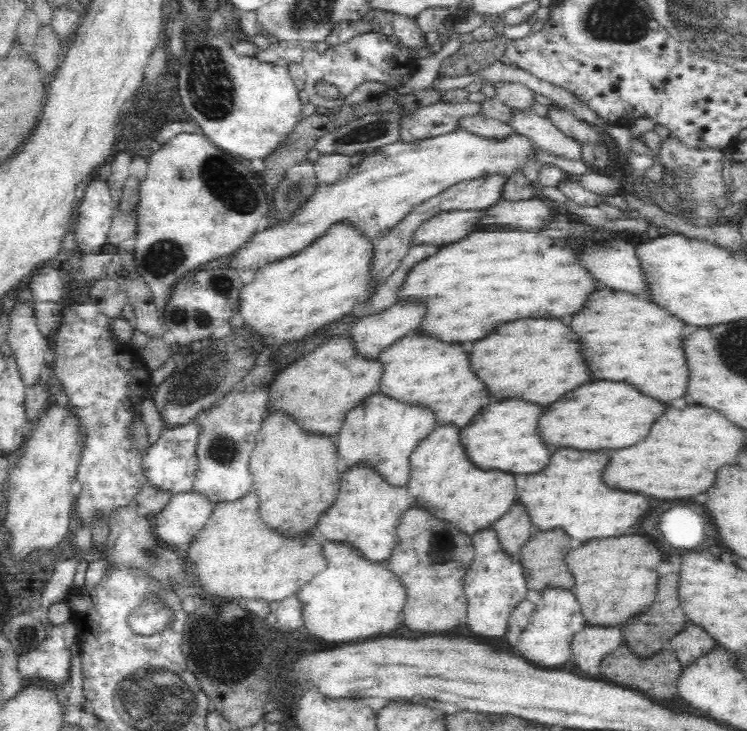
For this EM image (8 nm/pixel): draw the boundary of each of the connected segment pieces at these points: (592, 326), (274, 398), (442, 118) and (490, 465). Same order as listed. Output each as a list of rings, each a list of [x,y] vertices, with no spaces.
[[[598,290],[588,294],[584,306],[570,314],[568,328],[578,338],[578,356],[582,358],[590,378],[626,382],[648,398],[670,404],[682,398],[686,388],[686,366],[678,350],[680,322],[650,302],[642,302],[642,295],[616,290]]]
[[[334,338],[276,376],[266,393],[266,412],[289,416],[310,437],[335,439],[346,413],[377,392],[381,372],[381,364],[357,356],[347,338]]]
[[[440,102],[424,106],[408,114],[407,120],[402,124],[402,139],[415,141],[421,138],[432,138],[439,134],[448,134],[462,130],[464,118],[484,115],[483,102]]]
[[[496,402],[481,408],[470,422],[459,429],[458,443],[464,455],[476,469],[490,473],[513,475],[536,474],[548,462],[548,450],[534,438],[534,422],[538,420],[540,408],[526,402]]]

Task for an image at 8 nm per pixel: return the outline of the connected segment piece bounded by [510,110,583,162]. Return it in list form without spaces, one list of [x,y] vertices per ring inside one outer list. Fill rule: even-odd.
[[[516,112],[510,122],[518,129],[518,134],[526,138],[538,149],[552,156],[566,158],[570,162],[578,162],[582,158],[582,145],[573,138],[566,136],[550,118],[544,118],[531,112]]]

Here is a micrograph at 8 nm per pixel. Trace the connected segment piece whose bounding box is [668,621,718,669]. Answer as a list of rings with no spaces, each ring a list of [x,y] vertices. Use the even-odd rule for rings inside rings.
[[[685,622],[685,628],[674,636],[668,644],[668,648],[674,653],[683,669],[692,666],[698,658],[710,654],[712,650],[718,647],[704,629],[694,626],[689,622]]]

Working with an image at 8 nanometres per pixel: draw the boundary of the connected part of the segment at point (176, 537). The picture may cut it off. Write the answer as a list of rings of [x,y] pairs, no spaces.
[[[193,492],[178,495],[178,497],[171,498],[170,503],[160,512],[160,515],[152,518],[151,523],[154,525],[154,532],[156,532],[155,538],[165,548],[171,548],[171,550],[184,554],[194,538],[202,532],[214,506],[208,503],[204,497]]]

